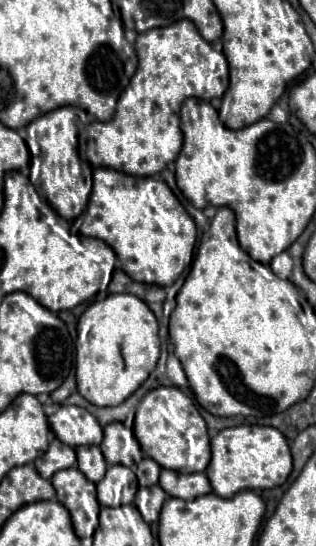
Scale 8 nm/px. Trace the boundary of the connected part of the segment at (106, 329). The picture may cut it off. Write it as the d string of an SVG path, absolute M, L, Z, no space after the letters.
M109 294L81 314L75 350L79 394L95 406L119 406L147 380L159 360L157 318L141 298L133 294Z

